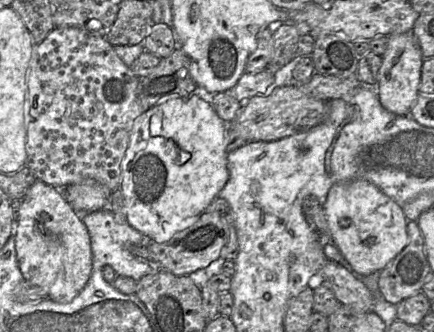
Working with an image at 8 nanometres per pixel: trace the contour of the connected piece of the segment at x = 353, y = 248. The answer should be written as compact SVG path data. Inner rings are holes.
M364 179L334 184L323 202L331 242L360 276L380 272L408 244L403 209L378 187Z

